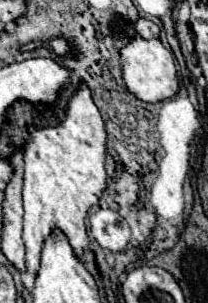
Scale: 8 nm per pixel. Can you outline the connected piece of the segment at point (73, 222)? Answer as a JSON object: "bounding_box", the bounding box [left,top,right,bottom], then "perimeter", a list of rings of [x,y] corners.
{"bounding_box":[23,87,105,277],"perimeter":[[[81,87],[73,95],[63,123],[45,127],[43,131],[31,129],[31,139],[23,149],[23,159],[25,271],[35,277],[41,261],[41,249],[55,229],[69,239],[69,245],[73,247],[77,259],[83,261],[89,249],[85,217],[89,207],[97,205],[99,195],[105,189],[105,125],[87,87]]]}

